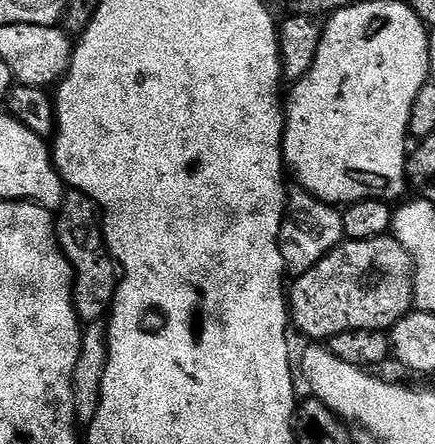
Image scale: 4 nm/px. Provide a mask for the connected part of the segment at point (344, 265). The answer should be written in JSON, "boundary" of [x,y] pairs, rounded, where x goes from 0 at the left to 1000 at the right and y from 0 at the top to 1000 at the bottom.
{"boundary":[[[885,529],[862,534],[860,538],[841,538],[839,543],[793,541],[768,565],[759,565],[738,588],[722,601],[713,601],[713,610],[703,610],[692,624],[678,626],[667,642],[667,723],[674,734],[680,732],[701,750],[703,757],[717,759],[708,764],[759,764],[768,755],[777,755],[786,745],[805,745],[807,741],[869,741],[876,745],[899,743],[903,732],[913,732],[936,705],[949,703],[952,680],[952,628],[947,604],[947,579],[933,565],[933,556],[924,547],[910,543],[906,532]]]}

